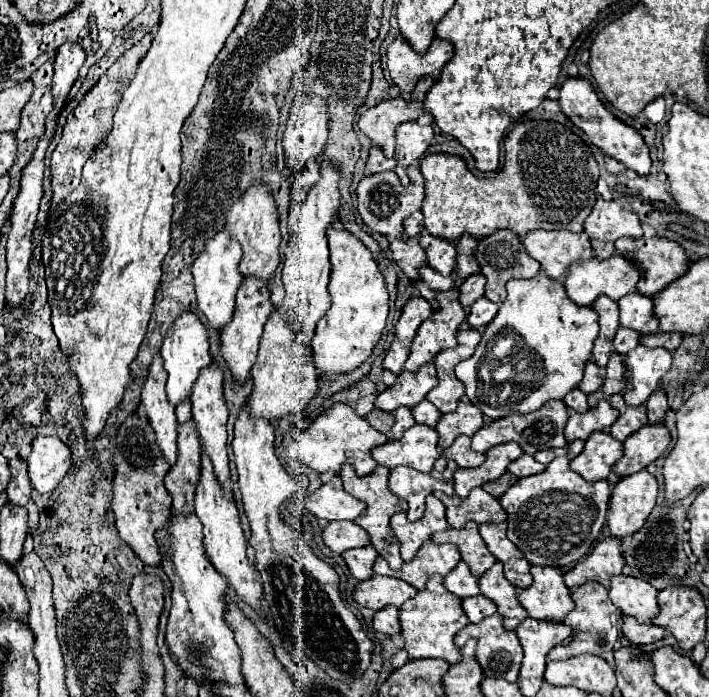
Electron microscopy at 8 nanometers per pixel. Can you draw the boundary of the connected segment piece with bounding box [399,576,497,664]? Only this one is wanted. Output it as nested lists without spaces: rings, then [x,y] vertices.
[[[431,576],[423,590],[419,590],[411,600],[407,600],[399,608],[399,622],[401,622],[401,636],[403,636],[403,648],[409,652],[409,660],[419,658],[441,658],[449,664],[457,664],[461,660],[459,648],[453,644],[455,634],[467,626],[469,622],[479,622],[487,616],[493,616],[497,612],[495,604],[491,604],[485,596],[473,596],[467,600],[459,600],[451,592],[445,590],[441,576]]]

